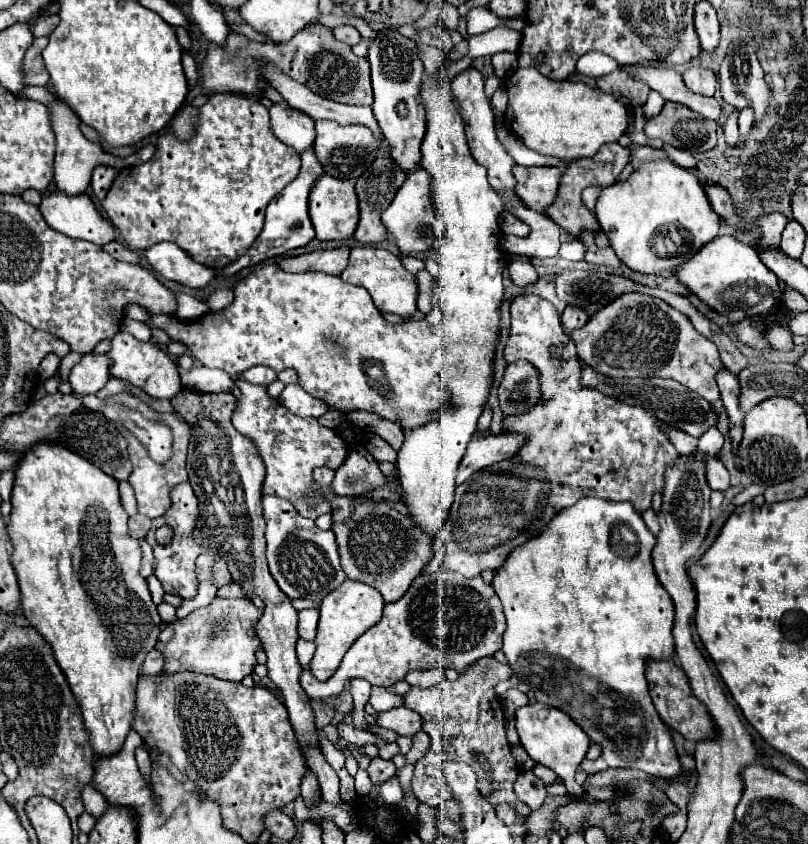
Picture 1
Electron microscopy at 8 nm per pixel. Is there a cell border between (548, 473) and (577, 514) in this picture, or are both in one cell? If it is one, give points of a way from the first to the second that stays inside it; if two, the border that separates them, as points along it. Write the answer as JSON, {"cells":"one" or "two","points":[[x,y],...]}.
{"cells":"two","points":[[542,533],[549,526],[550,521],[562,509],[575,505],[580,499],[595,497],[603,499],[603,502],[615,503]]}

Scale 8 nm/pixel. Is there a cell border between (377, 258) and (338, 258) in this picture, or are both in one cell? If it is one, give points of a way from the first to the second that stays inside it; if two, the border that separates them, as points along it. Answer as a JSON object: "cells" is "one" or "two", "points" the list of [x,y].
{"cells":"two","points":[[340,276],[342,274],[342,271],[344,271],[344,269],[346,269],[346,267],[348,266],[351,248]]}

